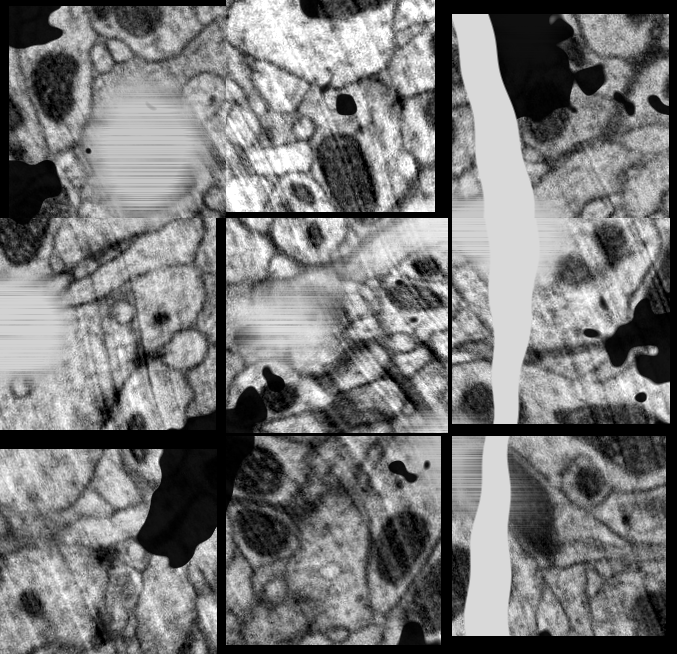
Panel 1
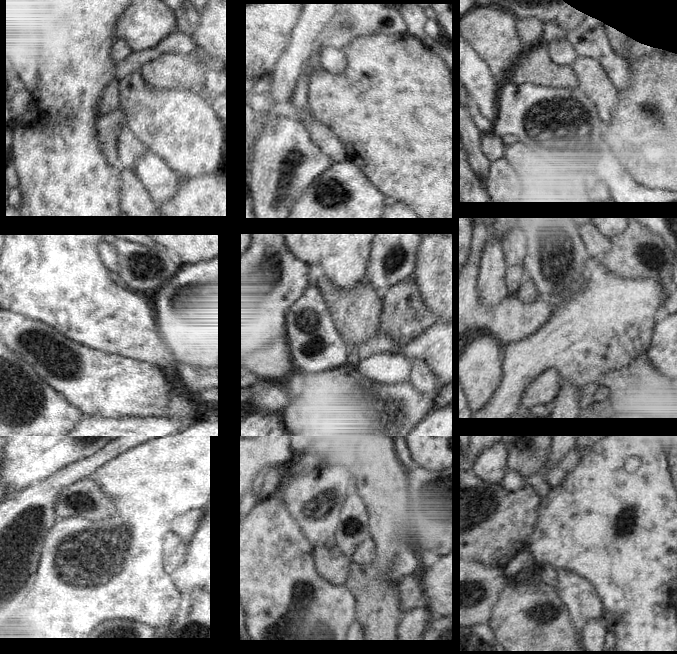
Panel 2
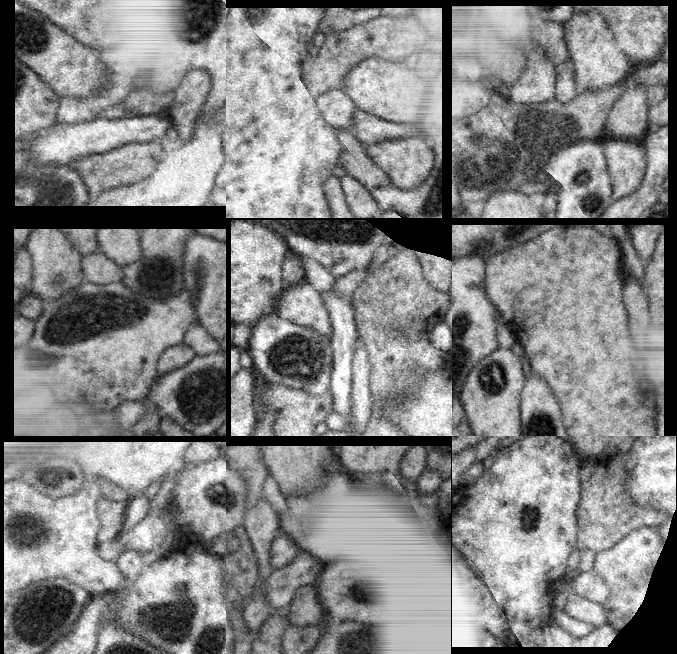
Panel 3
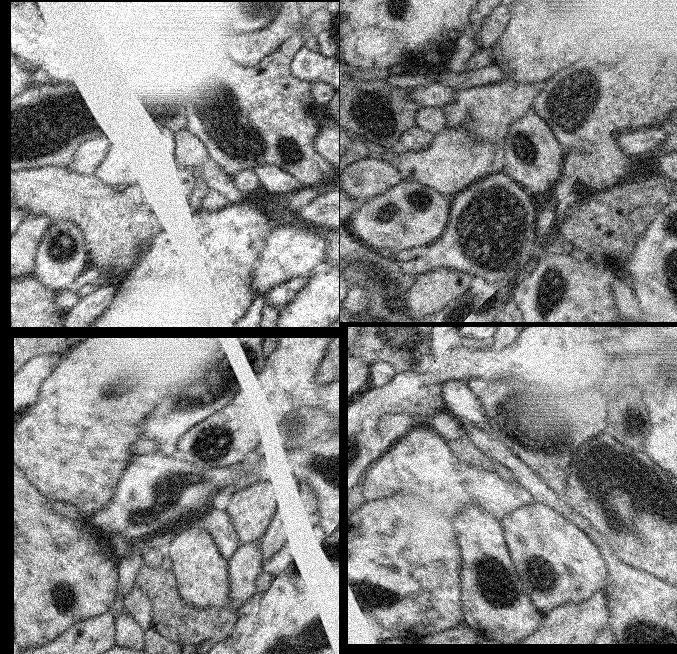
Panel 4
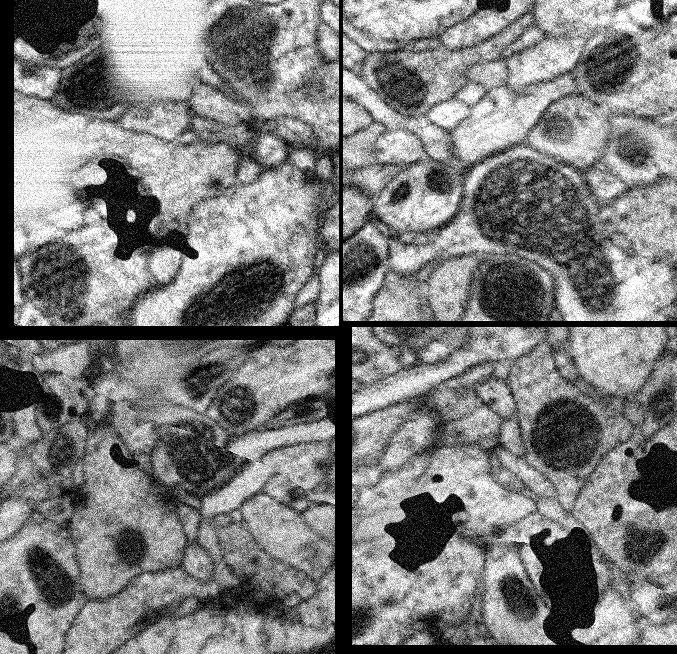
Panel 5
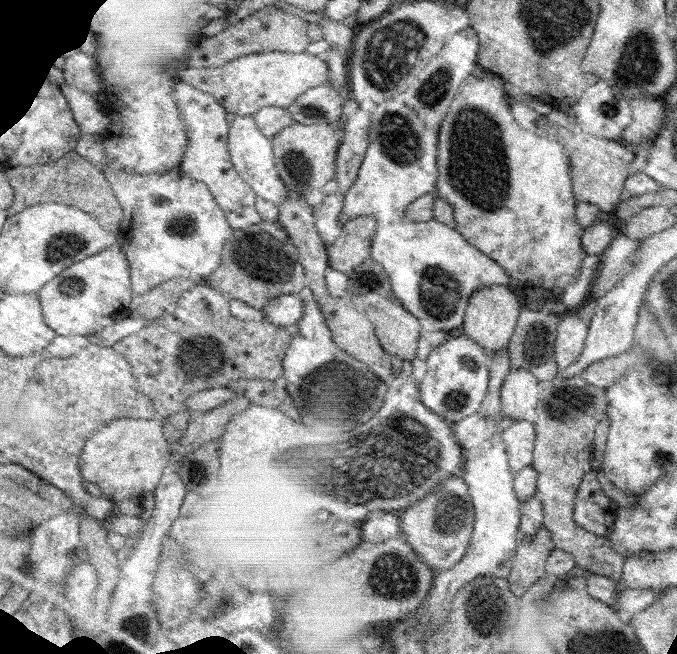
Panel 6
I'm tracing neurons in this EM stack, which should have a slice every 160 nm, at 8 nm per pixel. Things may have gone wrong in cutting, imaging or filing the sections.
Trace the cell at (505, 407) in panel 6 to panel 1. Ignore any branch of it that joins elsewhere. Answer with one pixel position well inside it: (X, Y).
(244, 201)

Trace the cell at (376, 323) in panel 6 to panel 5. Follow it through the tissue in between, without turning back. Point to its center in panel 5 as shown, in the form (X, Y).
(396, 310)

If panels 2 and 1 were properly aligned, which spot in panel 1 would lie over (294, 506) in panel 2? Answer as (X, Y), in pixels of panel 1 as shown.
(459, 314)

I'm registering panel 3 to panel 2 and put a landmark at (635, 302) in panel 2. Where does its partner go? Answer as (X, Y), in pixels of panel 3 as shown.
(135, 341)

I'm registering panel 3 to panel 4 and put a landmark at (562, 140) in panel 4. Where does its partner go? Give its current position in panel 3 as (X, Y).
(343, 625)

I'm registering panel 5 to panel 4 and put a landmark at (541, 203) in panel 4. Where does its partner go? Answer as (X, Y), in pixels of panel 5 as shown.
(584, 171)

